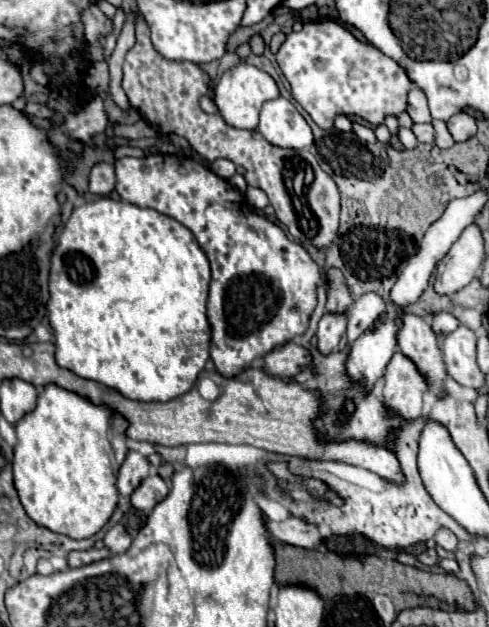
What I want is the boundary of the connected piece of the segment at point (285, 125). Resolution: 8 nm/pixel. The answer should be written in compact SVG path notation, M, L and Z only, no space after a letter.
M284 97L272 99L262 105L258 131L268 143L276 147L304 149L314 143L306 119Z

